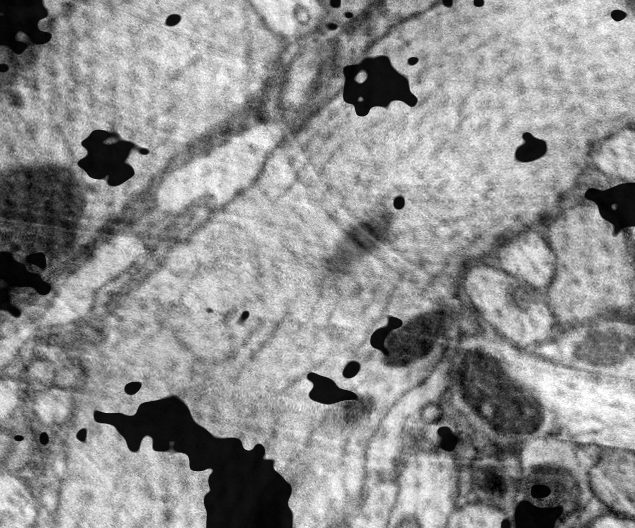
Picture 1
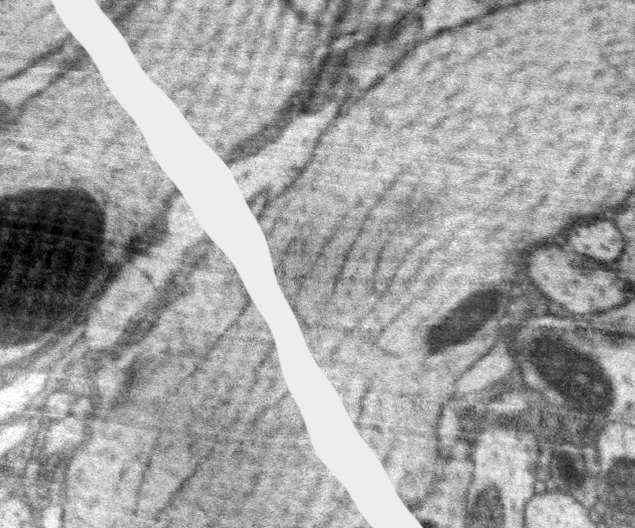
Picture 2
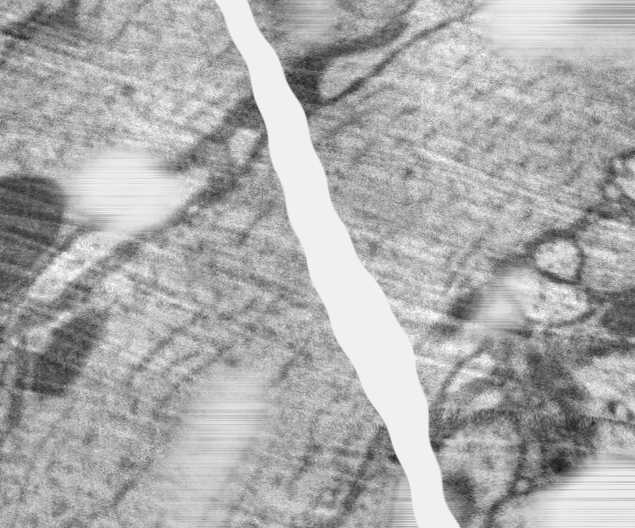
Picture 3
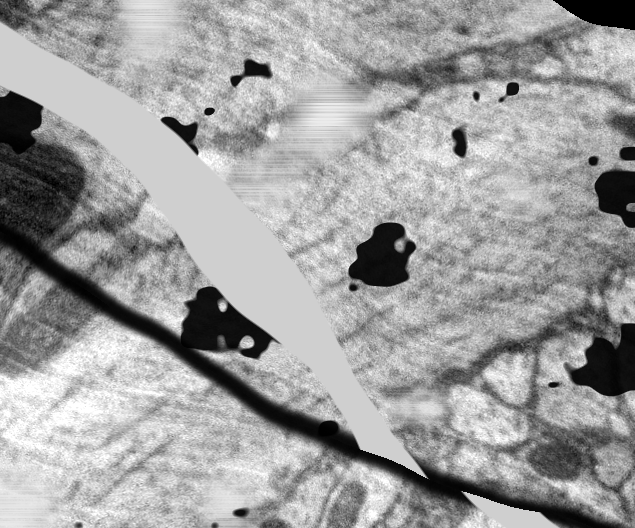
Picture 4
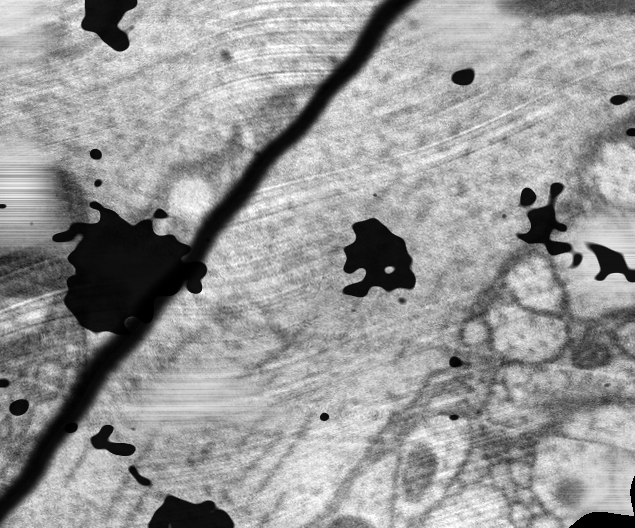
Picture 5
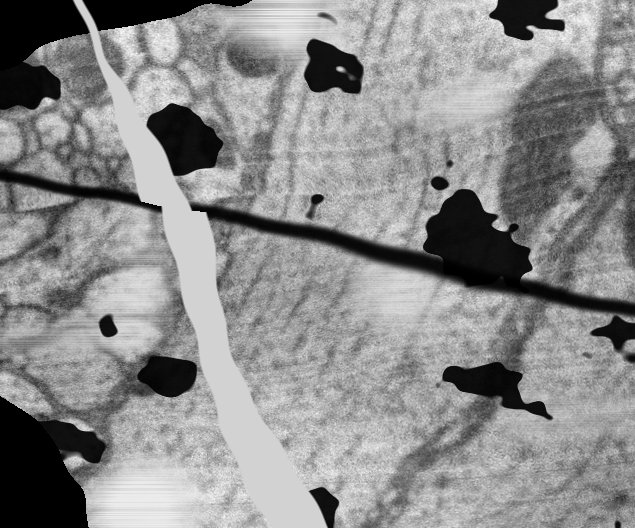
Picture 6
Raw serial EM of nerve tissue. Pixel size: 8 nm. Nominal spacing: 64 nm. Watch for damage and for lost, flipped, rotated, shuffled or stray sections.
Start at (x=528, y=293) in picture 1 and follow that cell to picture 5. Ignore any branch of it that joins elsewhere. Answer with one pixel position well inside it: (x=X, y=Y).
(x=518, y=334)

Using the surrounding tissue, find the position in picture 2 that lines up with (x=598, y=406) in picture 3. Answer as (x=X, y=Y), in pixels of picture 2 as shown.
(x=613, y=408)

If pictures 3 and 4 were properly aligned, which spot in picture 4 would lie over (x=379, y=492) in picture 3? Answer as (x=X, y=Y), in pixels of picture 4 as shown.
(x=317, y=490)

